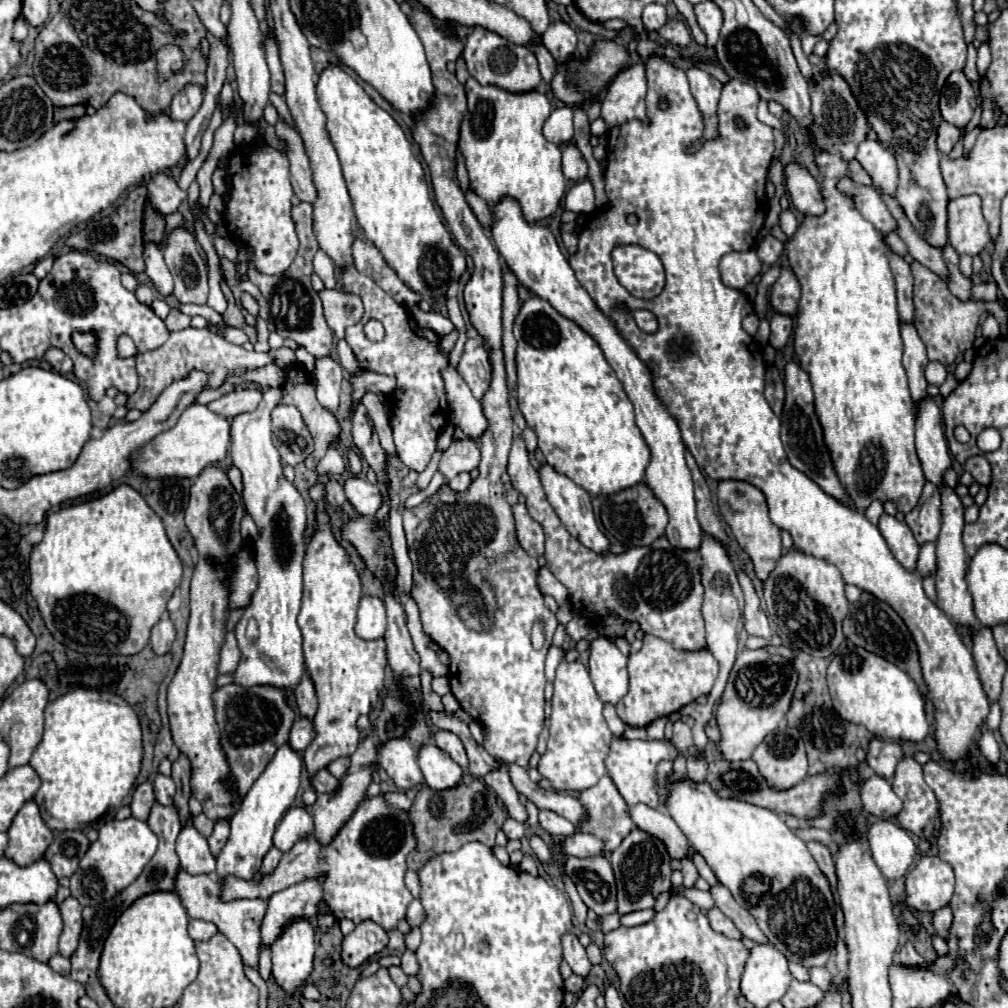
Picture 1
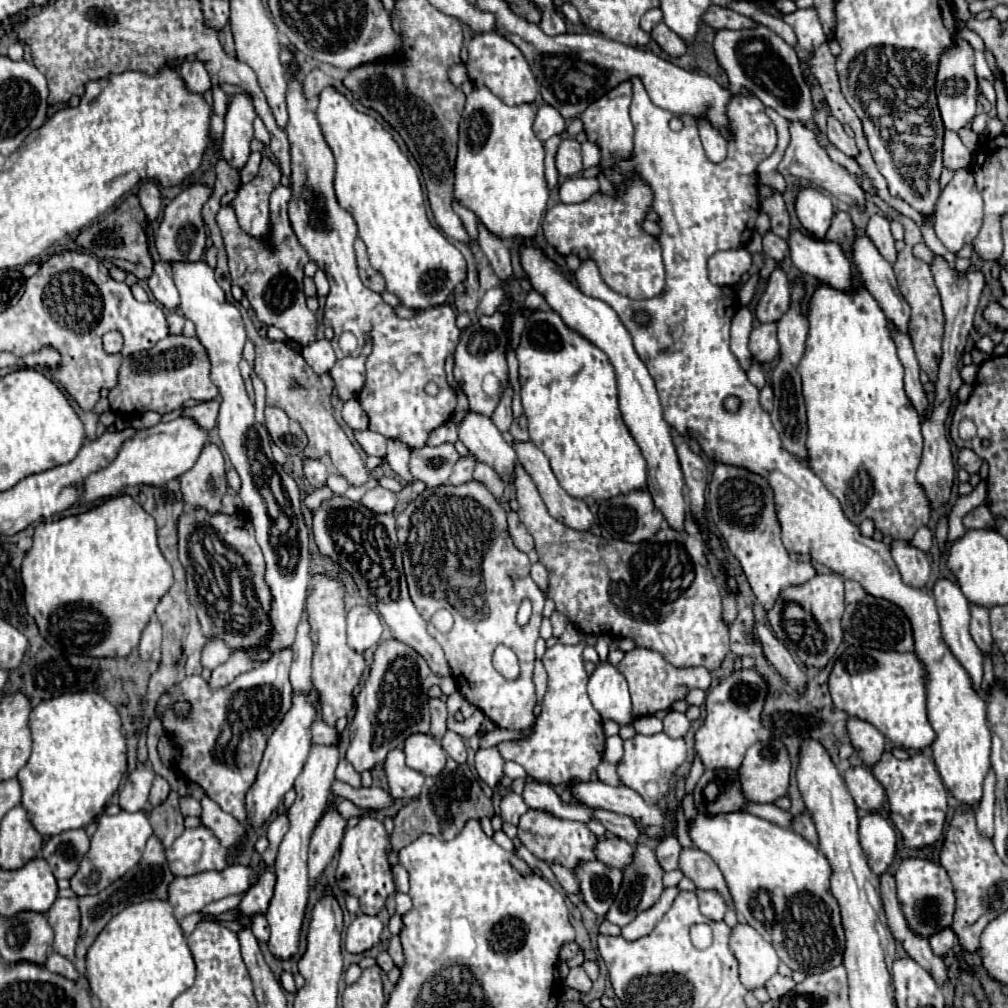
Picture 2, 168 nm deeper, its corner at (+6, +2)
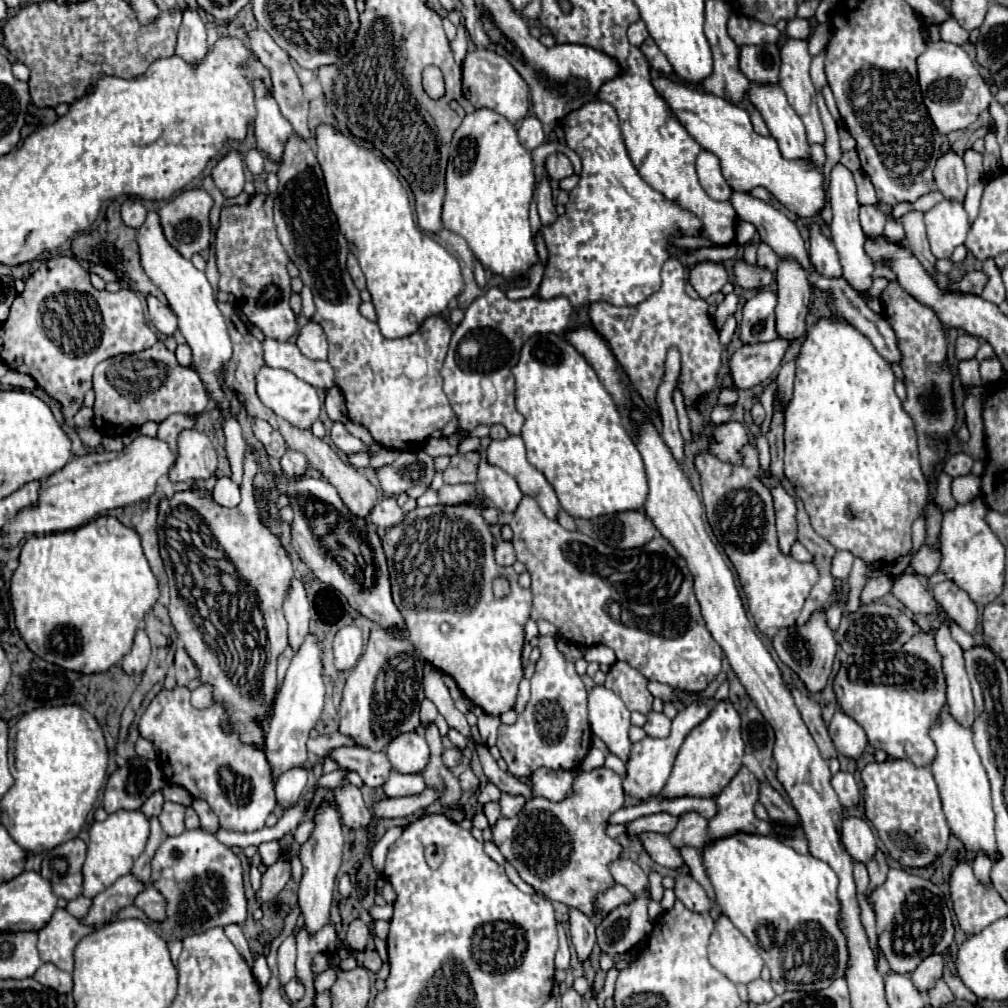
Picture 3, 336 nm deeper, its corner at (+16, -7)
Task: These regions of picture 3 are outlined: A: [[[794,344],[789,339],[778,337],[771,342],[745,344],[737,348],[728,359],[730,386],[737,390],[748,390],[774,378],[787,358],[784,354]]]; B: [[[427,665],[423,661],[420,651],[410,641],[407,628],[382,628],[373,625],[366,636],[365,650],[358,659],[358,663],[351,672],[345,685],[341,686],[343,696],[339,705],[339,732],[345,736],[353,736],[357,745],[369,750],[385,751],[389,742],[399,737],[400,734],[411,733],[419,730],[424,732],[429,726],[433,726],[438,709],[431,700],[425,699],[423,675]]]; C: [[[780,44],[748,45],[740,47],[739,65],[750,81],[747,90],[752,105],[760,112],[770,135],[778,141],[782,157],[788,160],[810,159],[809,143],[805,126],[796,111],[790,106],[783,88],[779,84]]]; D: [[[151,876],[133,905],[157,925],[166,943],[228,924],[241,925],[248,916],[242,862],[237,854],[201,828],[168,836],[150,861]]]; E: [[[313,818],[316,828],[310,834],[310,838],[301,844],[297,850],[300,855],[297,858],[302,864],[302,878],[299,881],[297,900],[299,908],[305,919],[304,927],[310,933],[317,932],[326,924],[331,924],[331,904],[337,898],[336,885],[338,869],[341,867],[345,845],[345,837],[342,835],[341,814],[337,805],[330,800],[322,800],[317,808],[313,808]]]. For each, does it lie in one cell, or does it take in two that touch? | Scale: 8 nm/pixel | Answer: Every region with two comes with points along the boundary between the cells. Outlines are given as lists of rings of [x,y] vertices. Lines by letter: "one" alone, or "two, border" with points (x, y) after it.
A: one
B: two, border (424, 698), (420, 702), (418, 712), (418, 729)
C: two, border (750, 81), (764, 83), (778, 83)
D: two, border (148, 884), (155, 887), (163, 895), (165, 902), (165, 915), (156, 924)
E: one

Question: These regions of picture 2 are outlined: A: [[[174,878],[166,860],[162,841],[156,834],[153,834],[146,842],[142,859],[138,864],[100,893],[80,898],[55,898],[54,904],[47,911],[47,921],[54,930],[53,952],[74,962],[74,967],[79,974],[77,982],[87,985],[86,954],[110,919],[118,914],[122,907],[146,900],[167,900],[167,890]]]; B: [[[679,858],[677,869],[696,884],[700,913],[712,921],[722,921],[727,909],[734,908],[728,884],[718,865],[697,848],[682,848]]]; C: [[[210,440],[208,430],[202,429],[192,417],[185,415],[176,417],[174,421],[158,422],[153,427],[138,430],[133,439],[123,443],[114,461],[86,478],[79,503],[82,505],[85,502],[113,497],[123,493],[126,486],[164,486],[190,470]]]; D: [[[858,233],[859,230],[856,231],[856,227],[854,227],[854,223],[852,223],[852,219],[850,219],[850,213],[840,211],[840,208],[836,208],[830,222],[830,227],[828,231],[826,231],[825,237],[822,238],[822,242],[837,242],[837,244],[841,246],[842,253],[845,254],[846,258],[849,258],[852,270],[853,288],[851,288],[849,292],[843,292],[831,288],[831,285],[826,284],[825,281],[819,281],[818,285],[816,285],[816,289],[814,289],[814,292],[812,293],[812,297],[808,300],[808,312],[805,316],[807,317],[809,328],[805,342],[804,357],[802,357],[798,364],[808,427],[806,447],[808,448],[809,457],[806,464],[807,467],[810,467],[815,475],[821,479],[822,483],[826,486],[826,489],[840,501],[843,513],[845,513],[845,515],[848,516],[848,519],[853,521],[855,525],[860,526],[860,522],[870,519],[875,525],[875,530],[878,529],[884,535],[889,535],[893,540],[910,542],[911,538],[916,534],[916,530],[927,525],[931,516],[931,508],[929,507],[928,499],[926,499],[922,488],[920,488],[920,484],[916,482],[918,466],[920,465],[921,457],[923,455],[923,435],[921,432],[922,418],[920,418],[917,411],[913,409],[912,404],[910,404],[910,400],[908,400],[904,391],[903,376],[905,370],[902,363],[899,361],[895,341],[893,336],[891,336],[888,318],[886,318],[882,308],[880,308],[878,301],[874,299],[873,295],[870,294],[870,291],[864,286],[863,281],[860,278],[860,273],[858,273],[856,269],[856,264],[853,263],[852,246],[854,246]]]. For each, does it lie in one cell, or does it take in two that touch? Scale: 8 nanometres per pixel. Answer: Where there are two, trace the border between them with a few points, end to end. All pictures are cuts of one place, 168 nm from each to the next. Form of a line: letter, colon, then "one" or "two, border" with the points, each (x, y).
A: two, border (79, 898), (78, 911), (80, 922), (78, 939), (74, 948), (74, 961)
B: two, border (697, 888), (715, 890), (729, 907)
C: one
D: one

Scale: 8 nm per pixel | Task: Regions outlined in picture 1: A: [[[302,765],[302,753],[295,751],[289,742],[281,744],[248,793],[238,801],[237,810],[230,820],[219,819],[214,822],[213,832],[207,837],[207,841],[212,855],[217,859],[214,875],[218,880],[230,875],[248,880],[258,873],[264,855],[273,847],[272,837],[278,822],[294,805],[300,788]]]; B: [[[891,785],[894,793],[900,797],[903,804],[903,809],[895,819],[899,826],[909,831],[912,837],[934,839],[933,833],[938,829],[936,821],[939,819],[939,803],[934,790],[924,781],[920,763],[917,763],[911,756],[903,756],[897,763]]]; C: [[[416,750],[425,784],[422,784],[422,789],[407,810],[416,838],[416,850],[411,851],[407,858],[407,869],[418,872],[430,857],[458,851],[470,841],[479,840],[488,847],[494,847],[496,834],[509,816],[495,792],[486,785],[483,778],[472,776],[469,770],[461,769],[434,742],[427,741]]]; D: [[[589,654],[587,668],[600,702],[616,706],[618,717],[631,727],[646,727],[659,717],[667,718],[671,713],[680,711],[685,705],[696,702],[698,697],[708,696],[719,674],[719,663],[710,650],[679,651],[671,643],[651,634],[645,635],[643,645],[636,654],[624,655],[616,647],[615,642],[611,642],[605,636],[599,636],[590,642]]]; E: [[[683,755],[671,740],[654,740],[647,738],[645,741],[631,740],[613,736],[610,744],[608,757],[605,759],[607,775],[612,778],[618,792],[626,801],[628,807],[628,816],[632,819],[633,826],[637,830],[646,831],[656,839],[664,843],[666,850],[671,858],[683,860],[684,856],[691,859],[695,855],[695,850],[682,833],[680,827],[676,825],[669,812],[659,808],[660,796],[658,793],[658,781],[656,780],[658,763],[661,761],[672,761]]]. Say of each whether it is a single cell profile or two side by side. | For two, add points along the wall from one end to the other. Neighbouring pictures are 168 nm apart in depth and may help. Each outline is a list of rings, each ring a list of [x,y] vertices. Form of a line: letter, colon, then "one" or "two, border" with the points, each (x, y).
A: two, border (229, 820), (230, 829), (227, 841), (216, 856)
B: one
C: two, border (463, 770), (460, 780), (451, 786), (436, 790), (425, 784)
D: two, border (628, 656), (626, 661), (628, 689), (616, 705)
E: two, border (629, 806), (633, 803), (644, 802), (649, 806), (658, 808)

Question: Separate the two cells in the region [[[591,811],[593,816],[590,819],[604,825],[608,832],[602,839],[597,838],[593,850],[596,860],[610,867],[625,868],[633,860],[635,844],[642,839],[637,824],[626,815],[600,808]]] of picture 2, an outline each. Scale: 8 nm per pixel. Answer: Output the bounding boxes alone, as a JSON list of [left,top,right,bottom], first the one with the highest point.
[[591,808,642,846],[593,833,634,868]]

